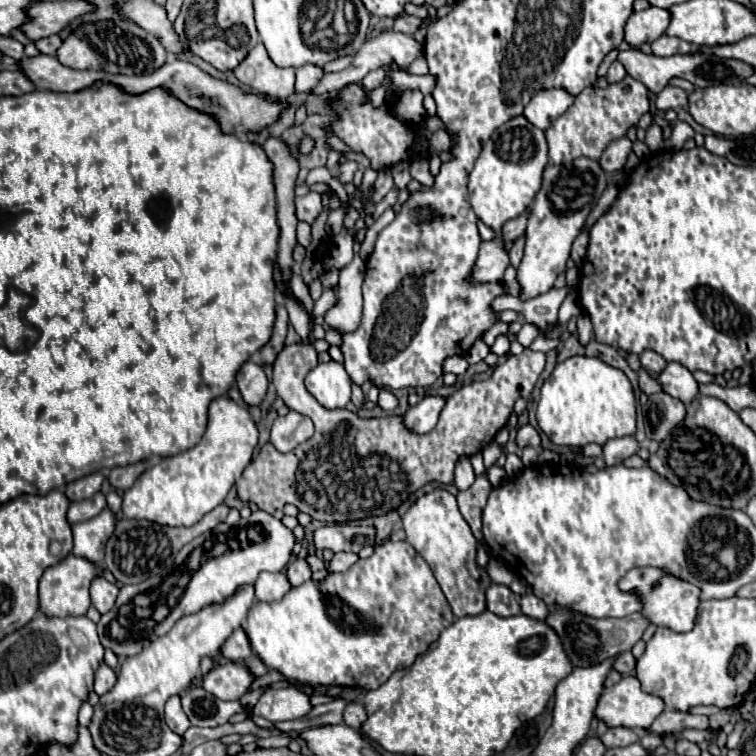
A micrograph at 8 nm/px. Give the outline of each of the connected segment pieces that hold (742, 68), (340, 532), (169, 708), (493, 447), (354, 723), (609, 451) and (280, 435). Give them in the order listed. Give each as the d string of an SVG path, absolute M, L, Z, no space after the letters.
M628 49L628 51L620 51L618 53L618 61L626 67L628 75L636 81L642 81L650 93L660 93L670 79L680 77L690 81L694 87L708 87L708 85L738 85L744 79L748 79L750 75L754 75L754 67L744 63L744 61L736 61L736 59L720 59L714 55L700 55L700 53L688 53L688 55L672 55L672 57L656 57L656 55L644 55L640 49Z
M336 523L320 527L314 533L314 545L318 549L332 549L338 551L354 551L360 553L364 545L378 545L376 543L376 527L364 525L350 525L350 523Z
M170 697L168 703L166 703L166 723L168 727L176 733L176 735L184 735L186 729L190 727L190 721L186 717L186 713L182 711L182 705L180 705L180 697Z
M494 441L494 443L490 443L490 445L486 445L484 449L482 449L482 455L484 455L484 465L494 465L496 463L496 459L502 455L504 451L502 451L502 447Z
M350 701L344 709L344 723L358 729L364 719L366 719L366 709L364 709L362 701Z
M622 437L622 439L610 439L610 443L602 445L602 457L606 467L622 465L628 457L636 453L636 439L634 437Z
M290 411L284 417L278 417L272 425L270 441L280 453L288 453L296 449L300 443L310 439L314 435L314 423L310 417L298 415L296 411Z

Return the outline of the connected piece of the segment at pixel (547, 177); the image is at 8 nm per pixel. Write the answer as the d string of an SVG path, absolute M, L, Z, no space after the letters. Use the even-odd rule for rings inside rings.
M580 157L564 165L546 167L542 189L532 203L532 215L528 219L528 229L526 229L524 259L518 267L518 283L522 287L520 299L530 299L546 293L548 289L552 289L556 277L566 271L566 261L570 257L572 241L580 233L588 213L592 211L604 189L606 189L606 173L602 171L596 159ZM552 189L554 189L554 201L550 199ZM556 201L562 201L566 209L558 211Z

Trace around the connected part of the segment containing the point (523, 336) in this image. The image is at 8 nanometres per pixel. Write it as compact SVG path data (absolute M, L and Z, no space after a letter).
M524 323L524 325L522 325L522 331L518 333L518 343L520 343L522 347L528 347L528 345L536 339L536 335L538 335L538 329L532 327L532 325L528 325L528 323Z

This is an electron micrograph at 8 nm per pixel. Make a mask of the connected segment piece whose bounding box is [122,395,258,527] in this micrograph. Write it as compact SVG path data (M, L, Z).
M228 395L214 399L208 409L208 427L200 443L148 467L122 495L124 515L128 519L148 519L168 527L192 527L214 507L222 505L236 479L240 479L248 467L256 443L258 429L246 407L240 407Z

